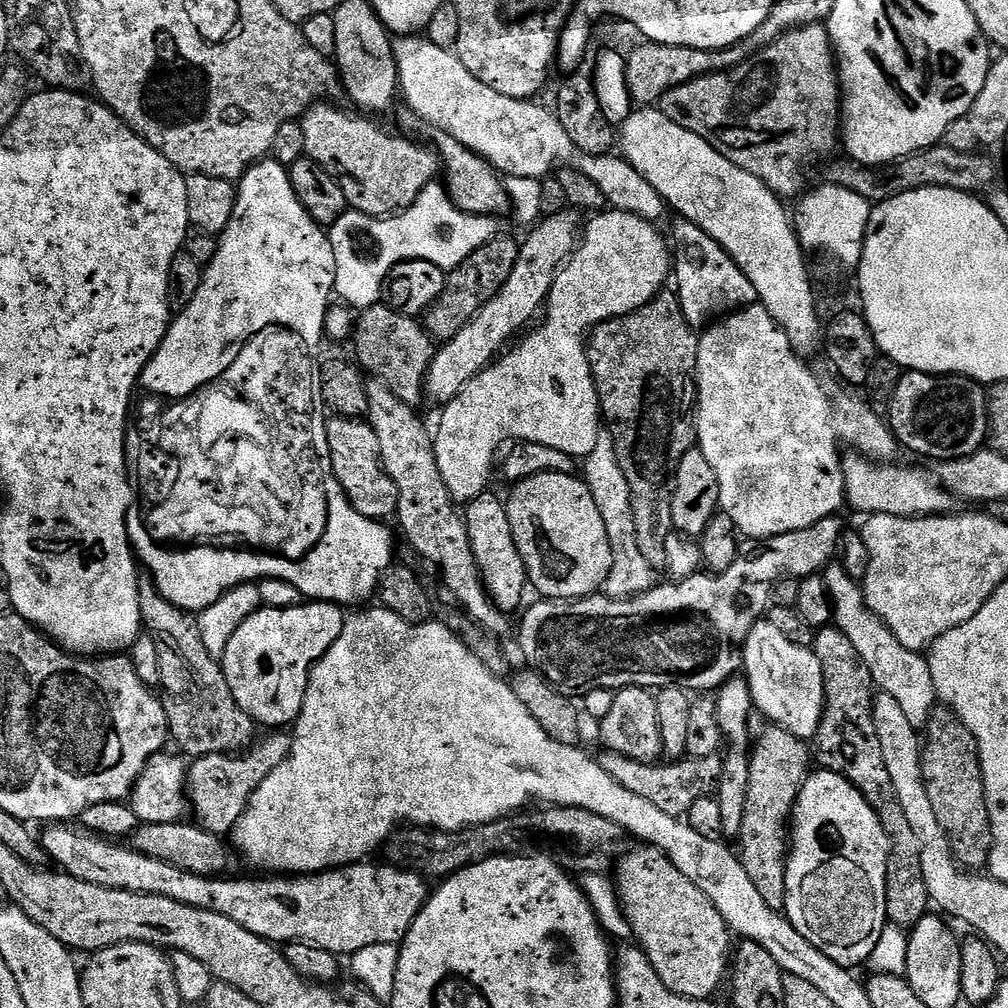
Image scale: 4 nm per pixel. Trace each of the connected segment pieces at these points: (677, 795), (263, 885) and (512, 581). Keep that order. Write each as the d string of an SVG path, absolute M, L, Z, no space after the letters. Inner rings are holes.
M601 751L598 763L618 786L626 786L630 794L638 794L638 798L646 798L646 802L652 802L671 816L683 817L692 806L703 796L713 795L717 787L720 771L721 757L719 755L708 756L704 760L680 758L675 762L653 762L643 764L637 760L630 760L617 752ZM668 763L668 764L664 764Z
M48 826L42 832L42 843L44 851L47 852L49 861L57 869L63 870L69 876L73 876L75 880L82 882L90 882L97 884L103 888L117 888L118 890L126 890L127 892L145 892L146 894L154 894L155 896L165 896L179 904L186 906L194 906L202 910L210 910L222 914L226 918L230 918L230 922L238 922L238 926L242 926L242 930L250 930L250 934L260 936L264 940L270 940L277 946L287 946L290 944L308 944L310 947L317 947L318 950L330 951L339 958L351 957L352 953L362 950L364 946L378 946L379 944L400 944L404 937L407 936L410 926L414 922L414 918L418 918L418 914L428 902L430 888L427 888L425 877L418 872L409 872L407 868L397 868L387 862L381 864L368 864L372 862L357 862L349 864L342 868L334 868L319 874L304 874L299 878L264 878L268 880L228 880L229 878L209 878L207 876L195 876L186 870L178 870L178 866L170 866L164 862L158 862L156 858L143 856L140 852L135 852L130 846L121 846L119 843L111 842L106 838L101 838L95 834L89 834L87 831L70 832L66 826Z
M485 494L467 503L463 518L470 538L471 550L474 551L480 578L488 596L498 609L505 614L519 613L525 603L524 591L529 591L528 571L522 562L522 554L518 554L518 546L514 542L513 531L507 507ZM521 603L521 604L520 604Z

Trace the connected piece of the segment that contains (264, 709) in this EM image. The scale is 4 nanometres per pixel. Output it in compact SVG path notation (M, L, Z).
M304 602L299 608L269 608L261 607L259 612L250 614L238 630L234 630L234 638L226 646L222 657L222 667L226 674L226 682L242 710L257 725L264 724L268 730L280 730L283 724L295 725L300 717L302 702L306 698L306 686L312 673L312 668L334 646L338 634L342 634L342 626L346 612L339 604L327 602Z

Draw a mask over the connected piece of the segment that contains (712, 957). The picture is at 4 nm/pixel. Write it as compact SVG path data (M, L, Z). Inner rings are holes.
M636 846L633 852L627 852L625 851L615 861L614 872L616 868L616 874L614 873L614 883L620 900L620 908L628 920L631 935L636 935L635 943L644 951L646 958L650 958L658 978L662 978L662 982L666 982L666 986L674 994L685 996L691 1000L712 1000L715 997L715 992L720 988L720 983L723 980L725 983L726 977L729 975L730 961L734 955L734 934L728 929L728 923L722 918L722 914L718 914L718 910L714 910L714 902L710 902L710 898L706 898L706 894L702 894L702 890L698 890L698 886L694 886L694 882L690 882L690 878L686 878L686 874L682 874L682 870L675 868L655 846Z

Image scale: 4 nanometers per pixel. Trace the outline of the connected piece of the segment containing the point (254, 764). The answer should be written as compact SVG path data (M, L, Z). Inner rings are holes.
M272 734L269 740L261 739L255 746L249 747L243 754L210 754L195 757L187 765L188 782L186 795L190 812L195 823L208 832L221 838L227 837L242 814L248 809L250 798L262 786L262 782L283 762L292 749L291 735Z

